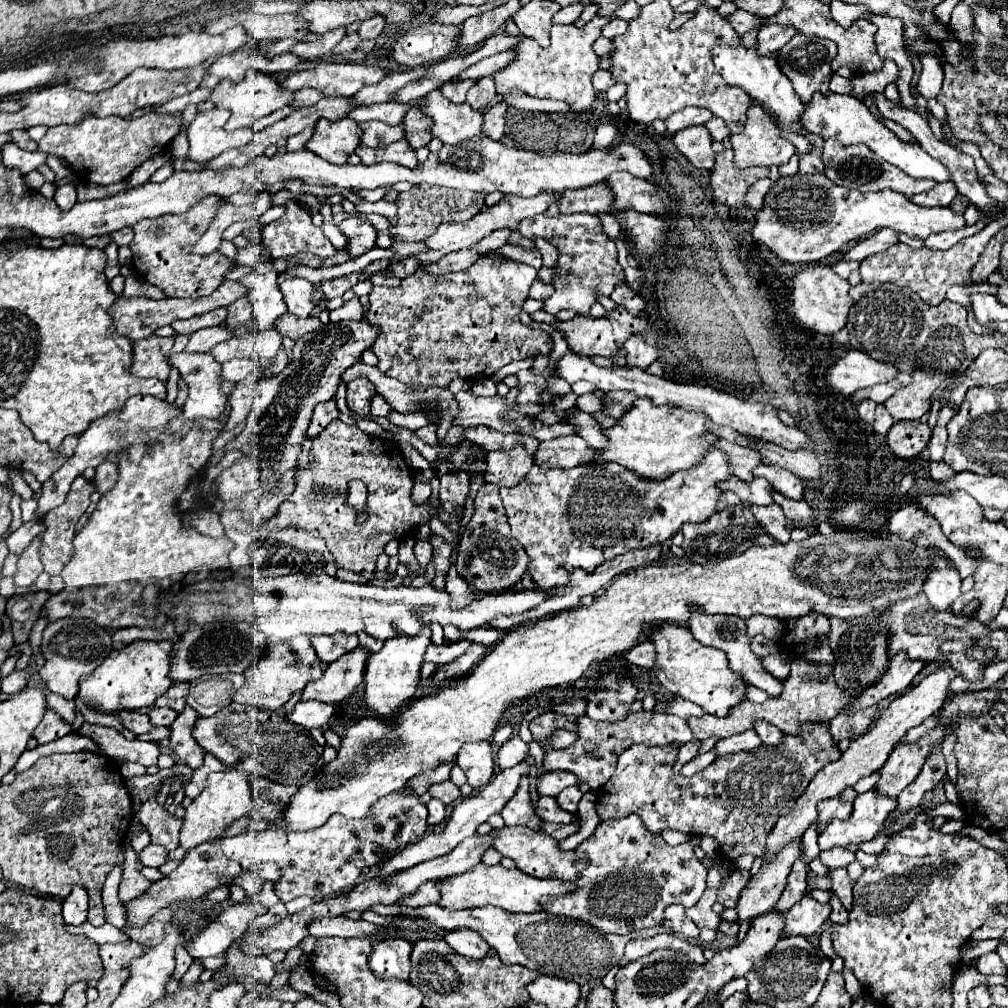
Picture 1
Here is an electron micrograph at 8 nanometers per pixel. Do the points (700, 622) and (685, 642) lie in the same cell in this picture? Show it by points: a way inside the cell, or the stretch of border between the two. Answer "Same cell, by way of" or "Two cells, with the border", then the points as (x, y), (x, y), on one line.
Two cells, with the border (687, 625), (693, 637), (699, 643), (723, 651), (727, 656), (728, 666), (731, 668), (731, 671), (741, 677), (746, 684)

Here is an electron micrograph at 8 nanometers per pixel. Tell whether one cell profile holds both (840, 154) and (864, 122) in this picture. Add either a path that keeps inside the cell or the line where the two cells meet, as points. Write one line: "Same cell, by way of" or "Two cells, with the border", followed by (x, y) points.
Two cells, with the border (824, 140), (833, 138), (842, 144), (863, 144), (869, 147), (875, 155), (903, 170), (912, 178), (922, 179)

